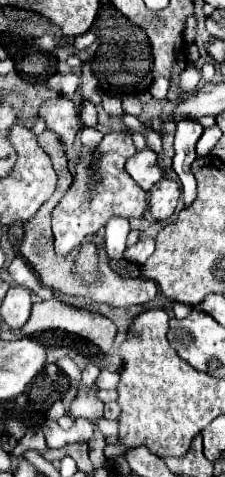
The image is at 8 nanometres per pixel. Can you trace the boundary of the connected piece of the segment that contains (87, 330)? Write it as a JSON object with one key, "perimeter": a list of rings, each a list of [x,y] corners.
{"perimeter":[[[50,299],[50,301],[38,301],[32,305],[32,315],[28,323],[20,329],[22,335],[32,335],[38,331],[48,331],[48,329],[60,329],[68,333],[76,333],[94,345],[98,345],[104,353],[110,351],[114,335],[116,335],[116,325],[100,315],[92,313],[88,309],[72,307],[64,301]]]}

